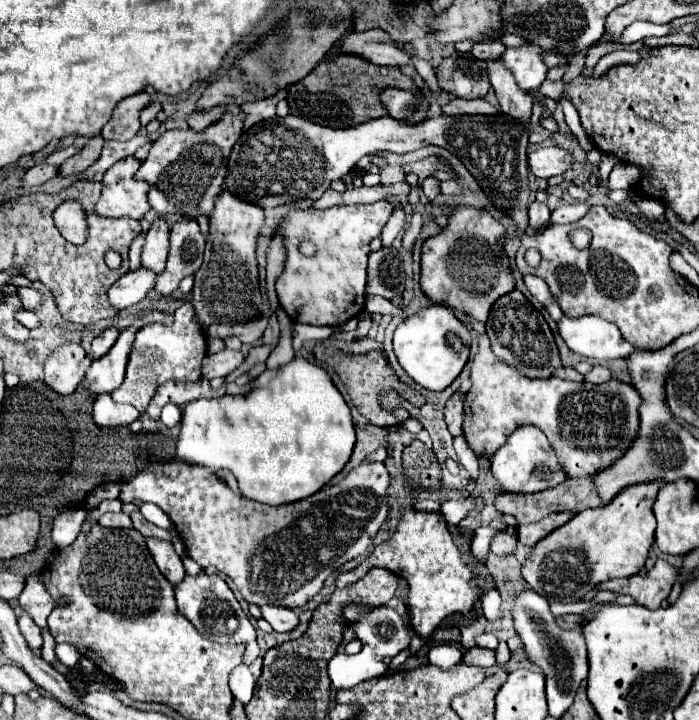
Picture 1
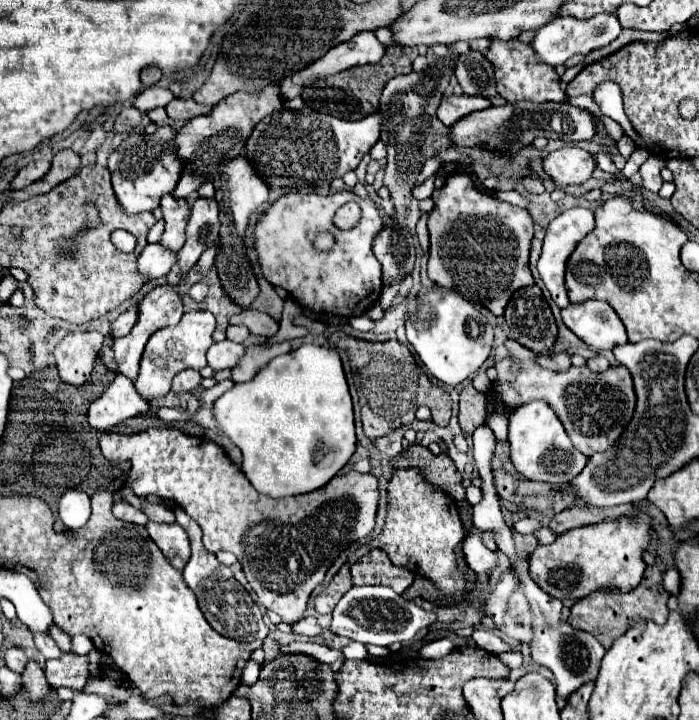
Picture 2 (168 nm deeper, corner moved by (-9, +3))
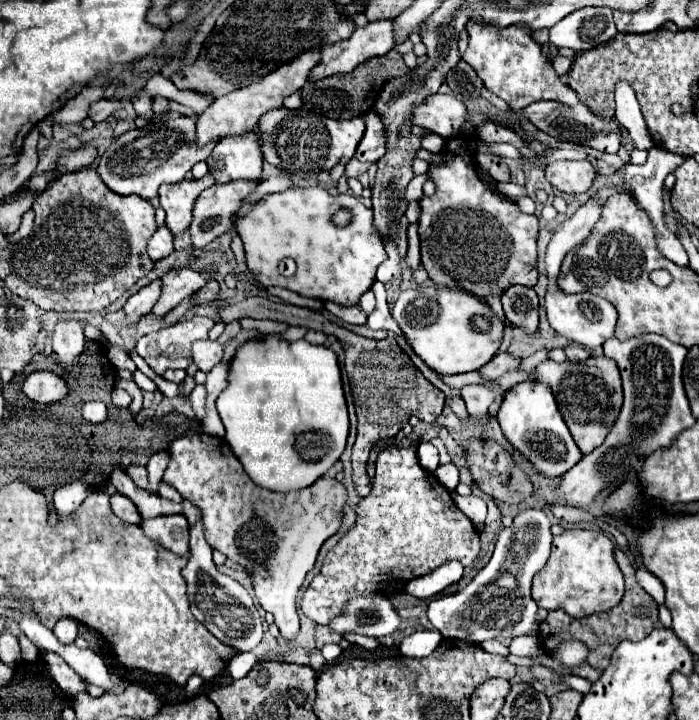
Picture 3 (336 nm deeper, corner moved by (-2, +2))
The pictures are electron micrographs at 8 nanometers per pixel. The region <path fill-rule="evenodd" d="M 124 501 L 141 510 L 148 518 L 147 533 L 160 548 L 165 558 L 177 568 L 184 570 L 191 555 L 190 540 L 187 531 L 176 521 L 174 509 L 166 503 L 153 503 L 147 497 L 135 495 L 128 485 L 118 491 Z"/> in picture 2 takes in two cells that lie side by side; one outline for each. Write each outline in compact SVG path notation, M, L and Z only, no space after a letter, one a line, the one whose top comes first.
M128 485L123 486L118 493L120 493L121 497L124 498L124 501L127 501L129 504L132 504L134 508L137 508L138 510L141 510L141 512L145 513L148 521L175 523L176 516L174 509L168 507L166 503L154 504L153 502L150 502L147 497L140 498L134 494Z
M148 521L146 530L172 566L183 571L192 552L187 531L177 521L175 523Z

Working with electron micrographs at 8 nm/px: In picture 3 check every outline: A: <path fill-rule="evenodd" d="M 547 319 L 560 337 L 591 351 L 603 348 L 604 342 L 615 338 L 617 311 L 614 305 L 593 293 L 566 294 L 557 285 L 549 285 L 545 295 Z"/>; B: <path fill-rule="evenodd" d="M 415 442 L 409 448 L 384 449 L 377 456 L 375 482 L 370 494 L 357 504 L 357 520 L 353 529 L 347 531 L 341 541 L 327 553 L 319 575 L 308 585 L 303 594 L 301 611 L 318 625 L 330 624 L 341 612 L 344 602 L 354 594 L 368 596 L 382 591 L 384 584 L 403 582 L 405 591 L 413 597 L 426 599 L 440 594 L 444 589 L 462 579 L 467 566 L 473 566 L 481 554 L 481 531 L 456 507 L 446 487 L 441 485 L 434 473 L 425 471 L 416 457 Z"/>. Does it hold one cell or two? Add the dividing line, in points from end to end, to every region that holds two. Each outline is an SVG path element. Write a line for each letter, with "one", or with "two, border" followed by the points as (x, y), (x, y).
A: one
B: two, border (466, 566), (457, 559), (450, 559), (427, 574), (411, 578), (405, 584)

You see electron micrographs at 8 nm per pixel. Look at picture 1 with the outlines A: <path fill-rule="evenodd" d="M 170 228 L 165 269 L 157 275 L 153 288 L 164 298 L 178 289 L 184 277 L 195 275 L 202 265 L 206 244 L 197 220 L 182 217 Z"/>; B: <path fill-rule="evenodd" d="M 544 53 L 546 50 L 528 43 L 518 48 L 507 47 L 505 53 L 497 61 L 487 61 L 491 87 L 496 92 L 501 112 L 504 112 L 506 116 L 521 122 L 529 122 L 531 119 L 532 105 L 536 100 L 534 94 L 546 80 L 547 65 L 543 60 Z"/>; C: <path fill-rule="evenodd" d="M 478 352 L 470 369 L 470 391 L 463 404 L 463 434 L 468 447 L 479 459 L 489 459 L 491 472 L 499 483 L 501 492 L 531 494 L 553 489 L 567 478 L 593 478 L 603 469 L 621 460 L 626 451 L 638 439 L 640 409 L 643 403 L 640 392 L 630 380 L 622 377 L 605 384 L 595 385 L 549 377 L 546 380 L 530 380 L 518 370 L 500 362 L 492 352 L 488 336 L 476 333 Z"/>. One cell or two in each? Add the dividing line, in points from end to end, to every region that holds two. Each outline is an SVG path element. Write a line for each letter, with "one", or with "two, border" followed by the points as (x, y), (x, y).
A: one
B: two, border (501, 58), (502, 65), (513, 77), (517, 86), (522, 91), (533, 94)
C: two, border (489, 460), (493, 453), (520, 425), (531, 424), (545, 436), (561, 471), (567, 477)

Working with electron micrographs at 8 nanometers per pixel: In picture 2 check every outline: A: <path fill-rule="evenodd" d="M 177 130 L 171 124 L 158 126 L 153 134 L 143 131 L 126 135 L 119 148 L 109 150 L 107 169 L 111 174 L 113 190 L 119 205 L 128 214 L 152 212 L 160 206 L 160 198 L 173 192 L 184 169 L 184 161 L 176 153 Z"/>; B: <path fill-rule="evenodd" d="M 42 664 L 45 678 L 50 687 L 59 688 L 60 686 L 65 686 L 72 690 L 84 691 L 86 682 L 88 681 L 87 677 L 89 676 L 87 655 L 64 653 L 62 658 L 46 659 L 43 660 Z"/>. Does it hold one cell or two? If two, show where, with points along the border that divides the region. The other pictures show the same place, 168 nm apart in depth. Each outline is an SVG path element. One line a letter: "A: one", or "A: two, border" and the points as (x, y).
A: one
B: one

